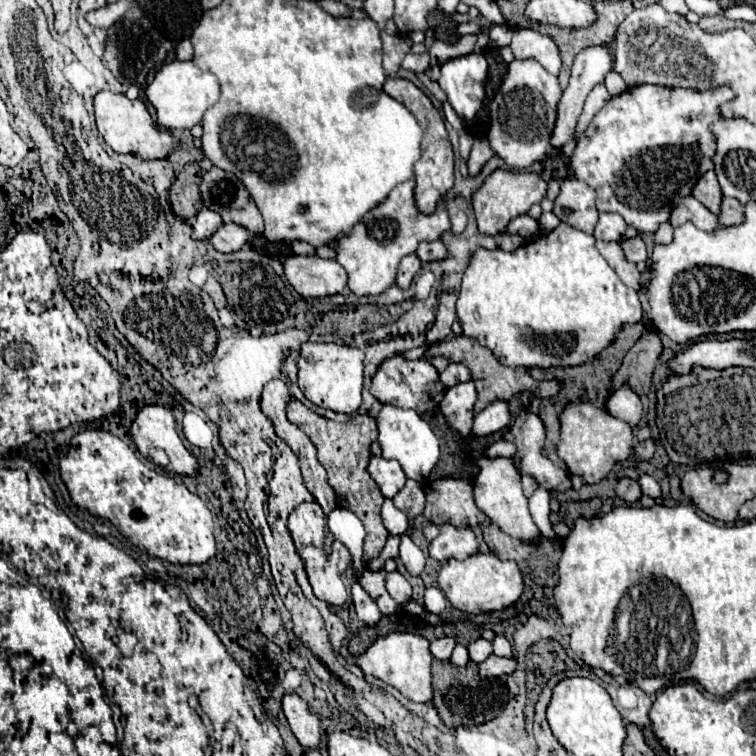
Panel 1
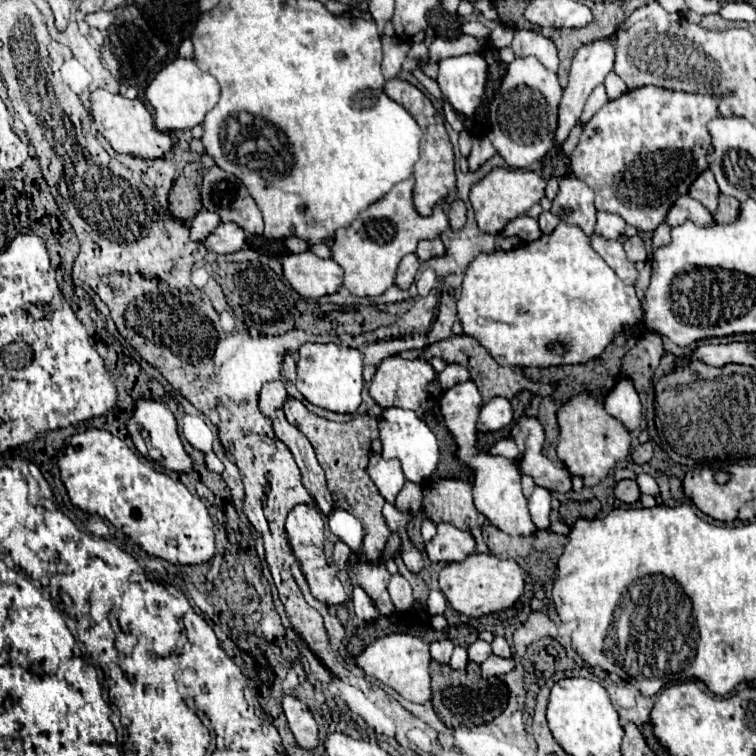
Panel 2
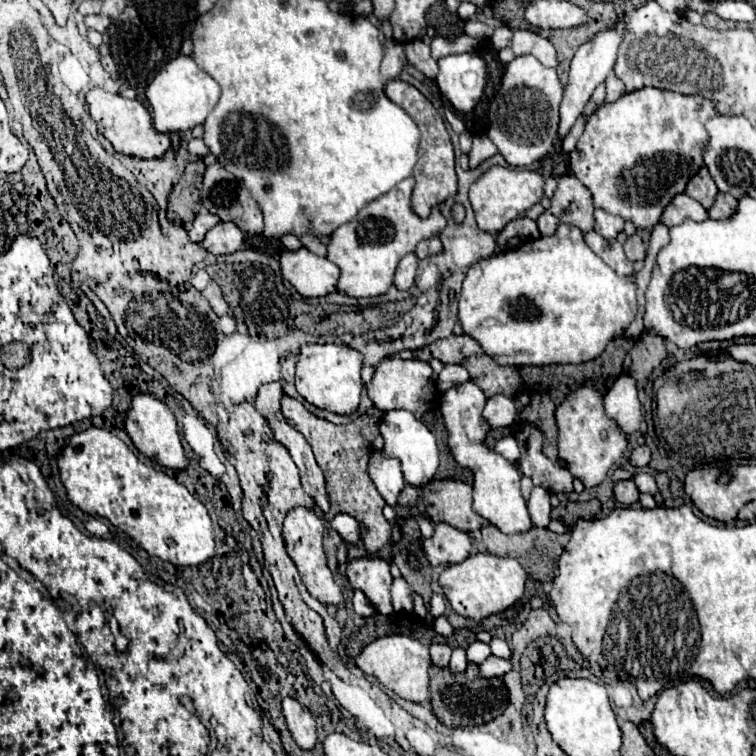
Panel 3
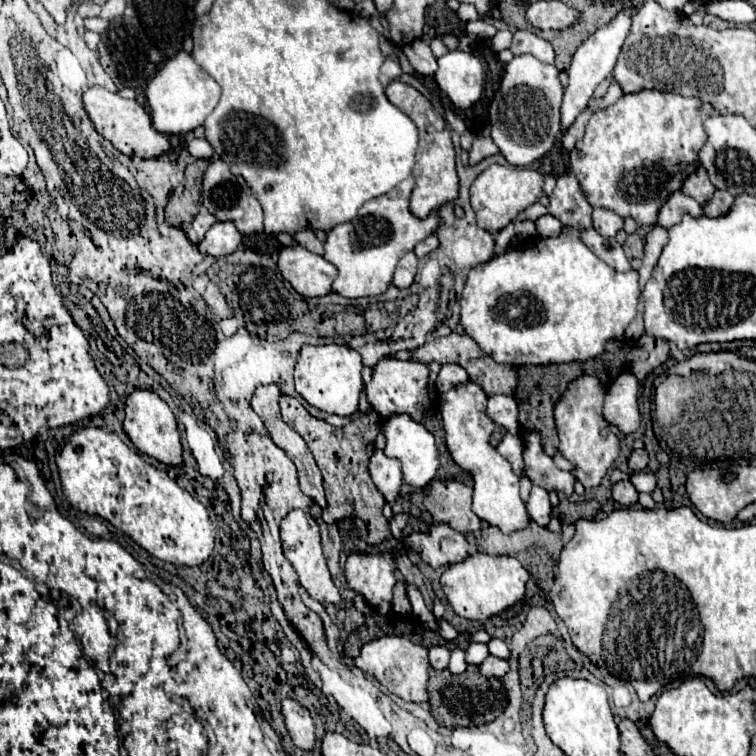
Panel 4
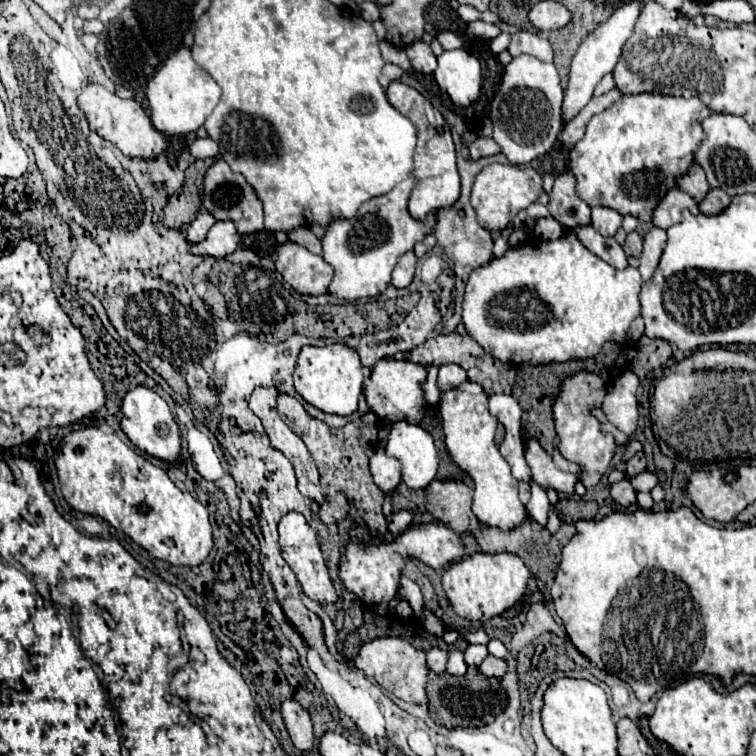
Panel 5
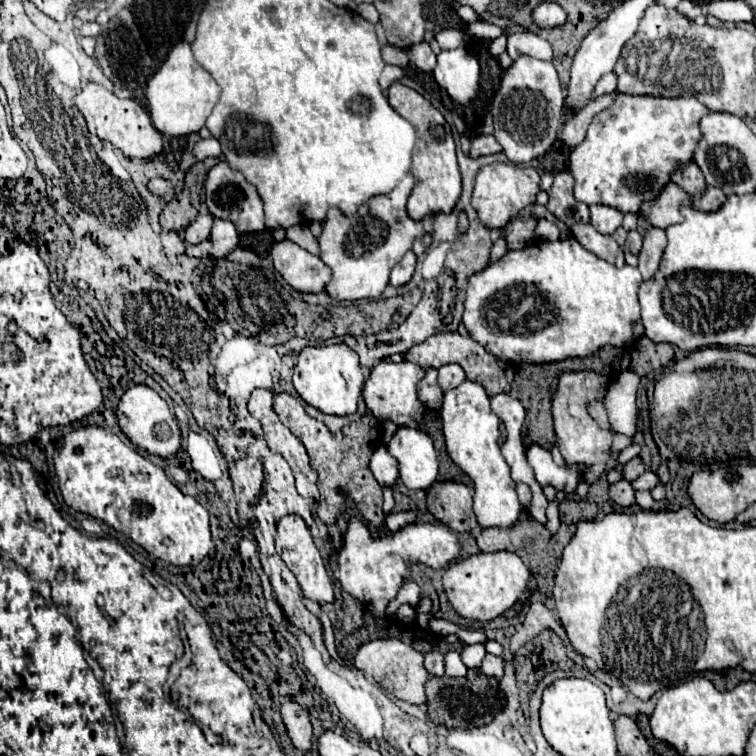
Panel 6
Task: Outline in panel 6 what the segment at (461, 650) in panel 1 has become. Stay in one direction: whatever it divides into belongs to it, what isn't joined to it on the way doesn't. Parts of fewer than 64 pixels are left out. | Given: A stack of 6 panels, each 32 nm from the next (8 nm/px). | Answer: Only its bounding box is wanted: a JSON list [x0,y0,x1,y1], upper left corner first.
[446,652,466,678]

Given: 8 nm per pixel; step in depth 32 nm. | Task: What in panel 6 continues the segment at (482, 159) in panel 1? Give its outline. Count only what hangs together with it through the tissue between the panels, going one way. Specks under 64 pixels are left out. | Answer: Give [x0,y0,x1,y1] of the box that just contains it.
[470,136,502,158]

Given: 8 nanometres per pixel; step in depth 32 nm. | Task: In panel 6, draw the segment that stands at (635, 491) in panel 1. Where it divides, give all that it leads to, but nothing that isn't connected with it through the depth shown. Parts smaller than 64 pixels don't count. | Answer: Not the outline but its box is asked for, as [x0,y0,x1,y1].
[610,480,636,506]

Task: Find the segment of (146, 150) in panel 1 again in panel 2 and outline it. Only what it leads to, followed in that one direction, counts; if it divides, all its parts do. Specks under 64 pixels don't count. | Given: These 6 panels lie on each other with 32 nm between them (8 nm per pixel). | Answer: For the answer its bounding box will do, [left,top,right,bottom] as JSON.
[90,90,172,160]

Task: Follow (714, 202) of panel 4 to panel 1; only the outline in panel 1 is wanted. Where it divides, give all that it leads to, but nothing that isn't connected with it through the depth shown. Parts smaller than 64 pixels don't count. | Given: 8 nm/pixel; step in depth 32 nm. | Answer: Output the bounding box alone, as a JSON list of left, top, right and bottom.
[720,198,744,226]

